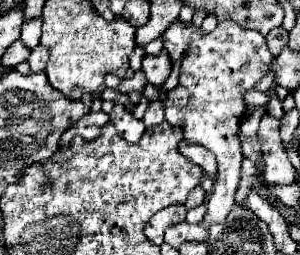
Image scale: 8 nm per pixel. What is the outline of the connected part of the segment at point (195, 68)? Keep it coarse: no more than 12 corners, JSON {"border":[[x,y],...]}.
{"border":[[179,20],[165,120],[217,156],[205,228],[227,218],[243,162],[243,92],[271,68],[265,36]]}

